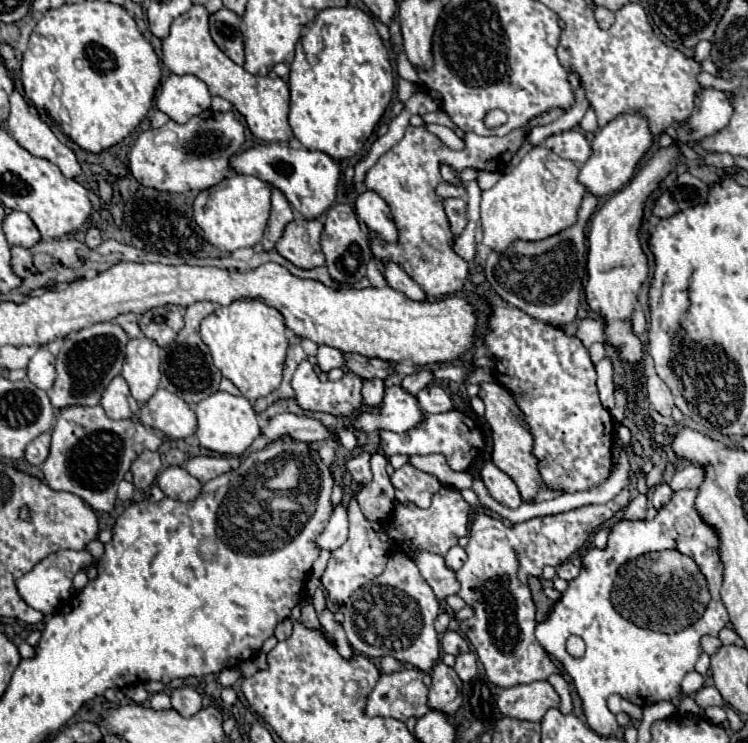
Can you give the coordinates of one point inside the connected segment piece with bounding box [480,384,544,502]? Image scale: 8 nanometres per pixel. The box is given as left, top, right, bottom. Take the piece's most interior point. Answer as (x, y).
(513, 441)

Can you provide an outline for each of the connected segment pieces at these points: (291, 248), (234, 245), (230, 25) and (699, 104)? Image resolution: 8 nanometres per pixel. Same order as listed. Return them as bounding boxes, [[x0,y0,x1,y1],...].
[[276,218,324,270],[194,174,270,252],[210,8,244,64],[678,88,732,142]]

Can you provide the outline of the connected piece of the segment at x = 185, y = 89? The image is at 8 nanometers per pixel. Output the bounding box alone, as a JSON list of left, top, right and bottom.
[156,74,210,124]

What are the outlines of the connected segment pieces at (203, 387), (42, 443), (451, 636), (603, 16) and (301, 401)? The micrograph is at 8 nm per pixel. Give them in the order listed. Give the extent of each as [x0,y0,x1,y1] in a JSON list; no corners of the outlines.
[[160,302,222,404],[24,432,50,466],[442,632,468,654],[594,8,614,28],[292,362,364,418]]

